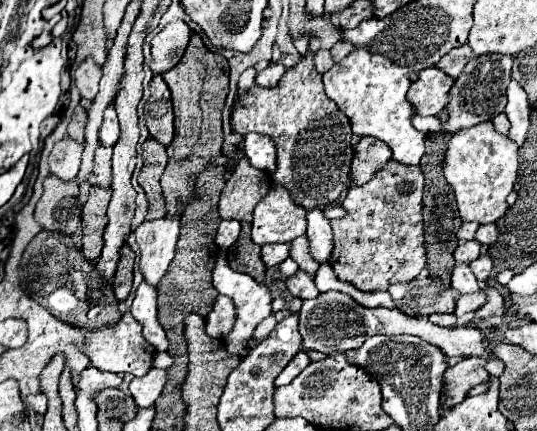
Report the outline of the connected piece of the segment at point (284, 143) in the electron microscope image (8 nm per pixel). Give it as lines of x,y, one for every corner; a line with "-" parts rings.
310,38
310,48
308,54
294,66
288,68
286,74
280,78
280,82
274,88
262,88
262,86
252,86
244,94
238,94
234,106
232,106
232,130
238,134
248,134
248,132
258,132
264,136
270,136
276,144
276,172
274,180
280,182
290,196
294,196
294,202
300,204
302,208
326,208
334,204
342,190
346,188
350,180
350,164
352,164
352,130
348,124
348,118
338,110
338,106
326,96
324,84
322,84
322,74
314,66
314,54
321,47
318,38

